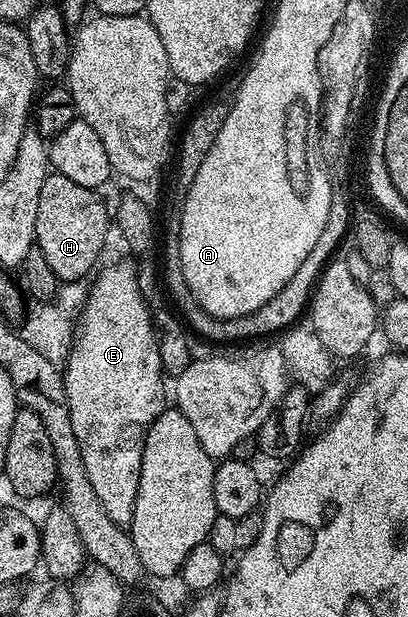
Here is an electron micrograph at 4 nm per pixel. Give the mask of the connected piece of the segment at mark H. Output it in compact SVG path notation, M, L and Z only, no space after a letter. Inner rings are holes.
M51 172L43 180L43 188L39 188L39 212L35 215L33 233L35 246L43 252L51 272L62 283L86 277L85 273L96 264L105 246L109 228L111 232L111 210L99 195L97 190L83 188L83 184L75 184L75 180L67 180L67 176L56 172Z

